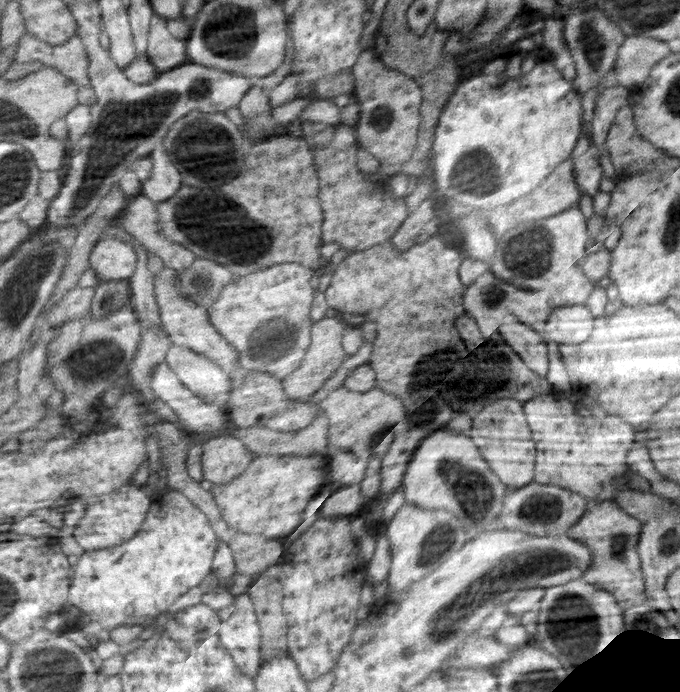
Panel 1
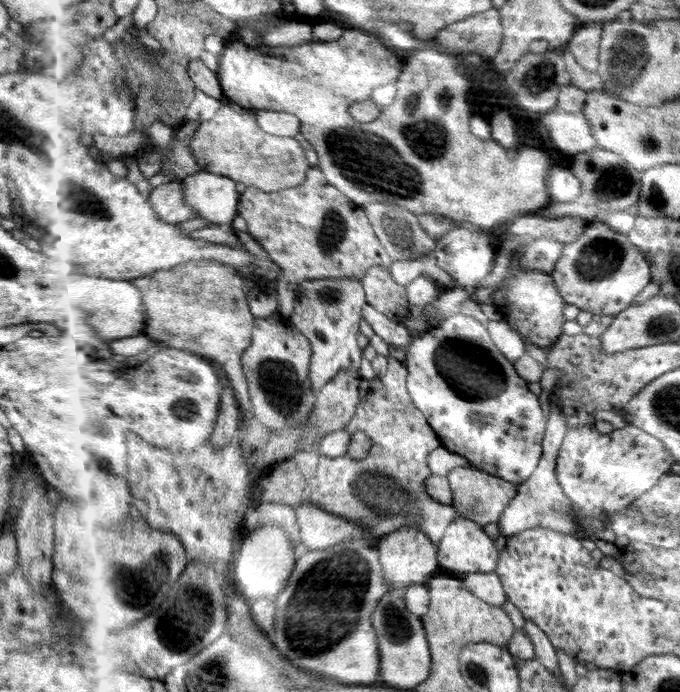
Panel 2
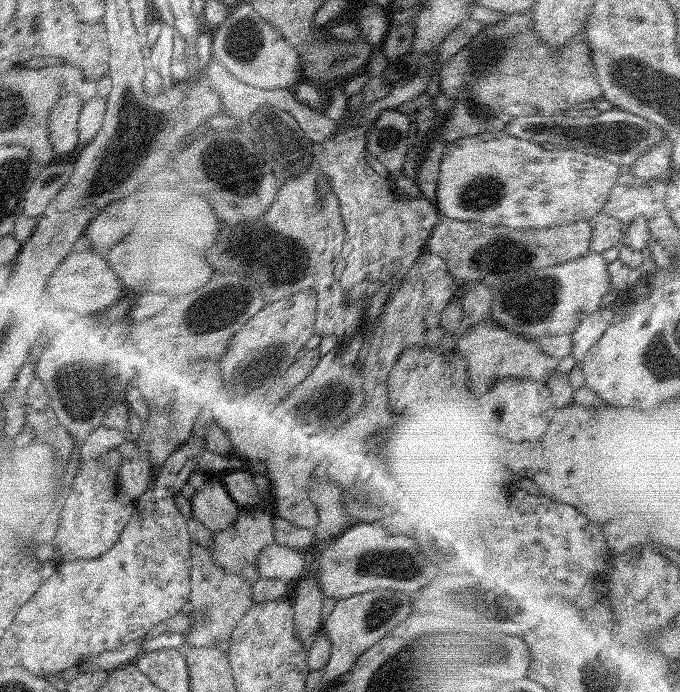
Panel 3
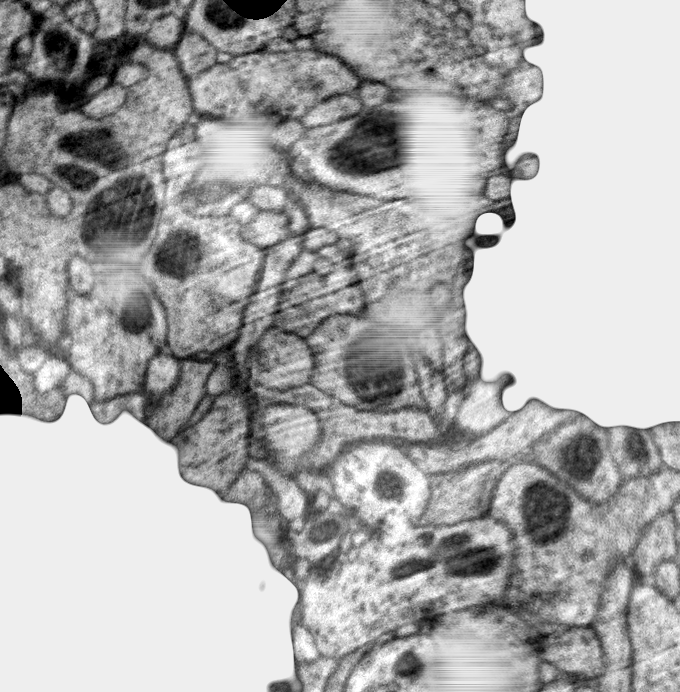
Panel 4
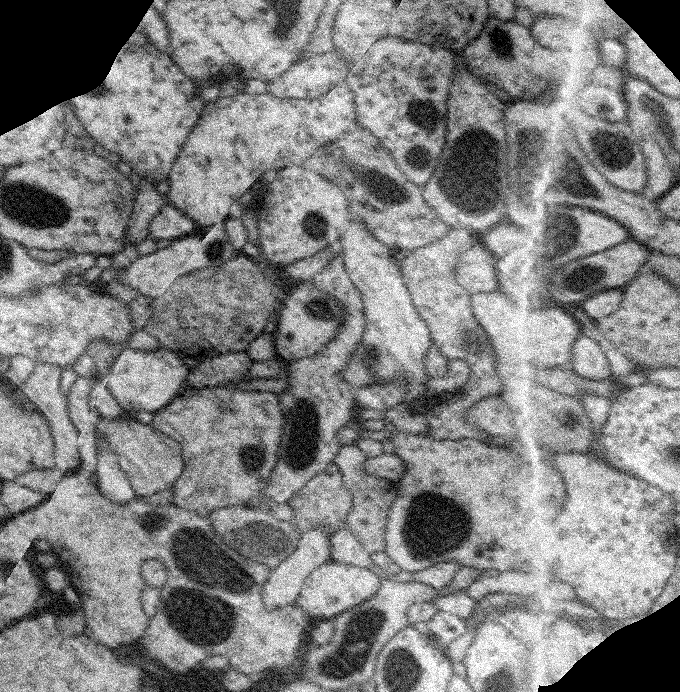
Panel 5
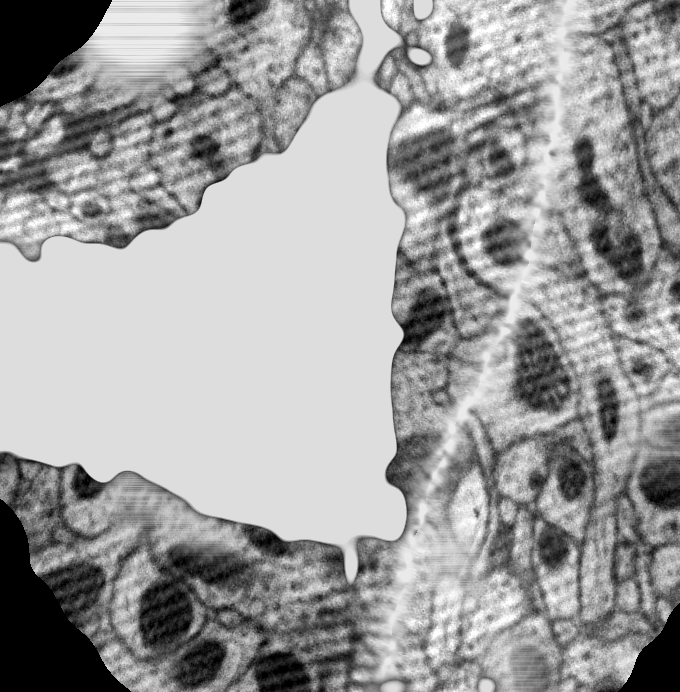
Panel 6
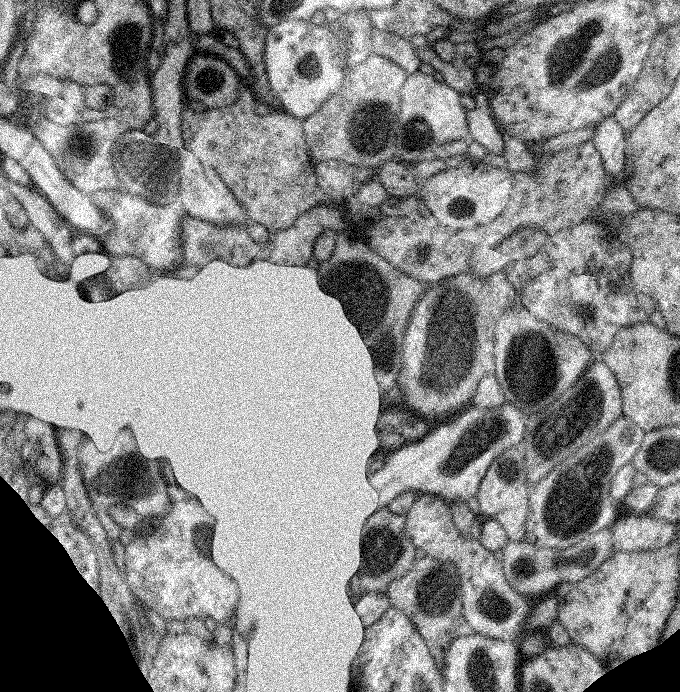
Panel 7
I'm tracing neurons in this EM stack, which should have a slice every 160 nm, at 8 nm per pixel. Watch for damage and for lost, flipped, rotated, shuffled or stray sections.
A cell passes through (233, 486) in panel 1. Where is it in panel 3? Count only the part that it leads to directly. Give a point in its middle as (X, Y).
(234, 551)

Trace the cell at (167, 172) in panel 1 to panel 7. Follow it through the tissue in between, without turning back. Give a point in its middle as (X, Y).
(128, 276)

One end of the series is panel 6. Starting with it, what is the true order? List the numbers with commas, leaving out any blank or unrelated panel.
6, 4, 2, 5, 7, 3, 1

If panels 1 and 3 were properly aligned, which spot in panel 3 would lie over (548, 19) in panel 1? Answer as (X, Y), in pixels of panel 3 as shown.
(603, 102)

